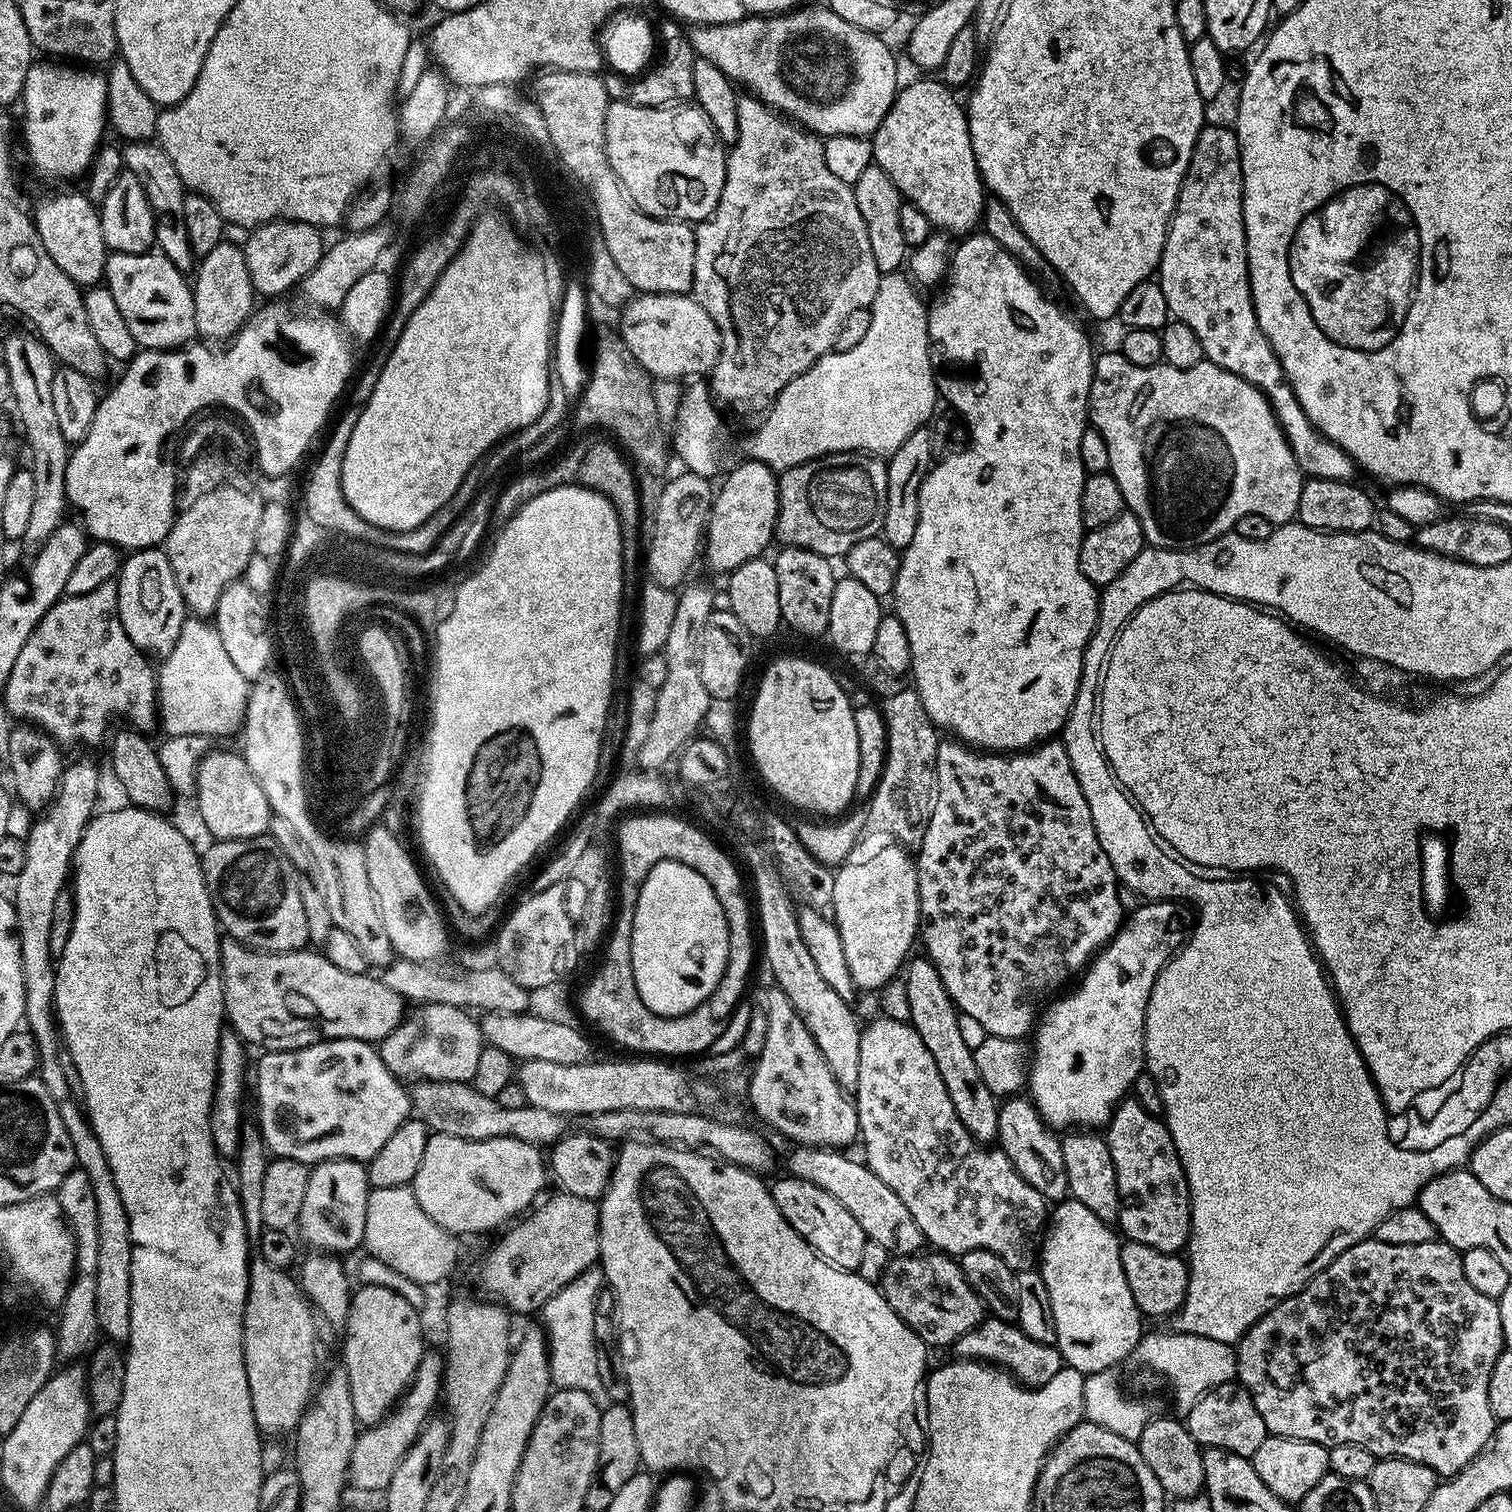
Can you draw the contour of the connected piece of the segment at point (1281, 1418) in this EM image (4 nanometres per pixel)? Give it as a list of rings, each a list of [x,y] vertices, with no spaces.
[[[1369,1238],[1338,1254],[1328,1268],[1320,1271],[1295,1296],[1287,1296],[1277,1302],[1257,1324],[1250,1326],[1235,1349],[1236,1374],[1239,1384],[1250,1394],[1254,1406],[1258,1406],[1258,1414],[1262,1414],[1262,1422],[1266,1422],[1271,1435],[1318,1442],[1325,1446],[1354,1442],[1354,1446],[1366,1446],[1366,1450],[1377,1458],[1413,1460],[1430,1466],[1437,1477],[1447,1478],[1461,1472],[1492,1443],[1498,1421],[1490,1410],[1490,1370],[1494,1370],[1498,1354],[1505,1350],[1499,1303],[1470,1286],[1462,1270],[1462,1255],[1455,1248],[1439,1238],[1418,1246],[1390,1246],[1390,1242]]]

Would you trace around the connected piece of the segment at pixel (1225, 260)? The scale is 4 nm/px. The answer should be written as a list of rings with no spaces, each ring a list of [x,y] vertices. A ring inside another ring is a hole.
[[[1231,127],[1201,128],[1196,148],[1192,152],[1192,161],[1188,164],[1187,179],[1180,190],[1182,203],[1178,208],[1179,219],[1180,216],[1184,219],[1184,244],[1192,255],[1192,261],[1189,264],[1180,264],[1179,223],[1169,224],[1164,256],[1158,269],[1158,282],[1162,286],[1162,294],[1166,294],[1169,313],[1190,326],[1194,334],[1198,334],[1207,363],[1225,368],[1235,376],[1257,378],[1256,376],[1271,374],[1274,357],[1266,334],[1262,334],[1258,326],[1258,318],[1252,305],[1252,284],[1248,281],[1248,243],[1244,233],[1244,185],[1237,182],[1240,175],[1240,144],[1236,141],[1235,131]],[[1219,188],[1224,197],[1217,204],[1211,204],[1208,196],[1214,195]]]

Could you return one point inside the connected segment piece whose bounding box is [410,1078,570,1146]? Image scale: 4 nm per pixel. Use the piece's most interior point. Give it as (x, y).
(451, 1108)

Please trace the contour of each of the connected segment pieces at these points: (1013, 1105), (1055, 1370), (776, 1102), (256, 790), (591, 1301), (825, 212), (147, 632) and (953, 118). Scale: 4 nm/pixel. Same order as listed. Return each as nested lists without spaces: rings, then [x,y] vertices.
[[[1016,1094],[1005,1099],[998,1114],[998,1147],[1010,1158],[1014,1170],[1022,1176],[1045,1202],[1059,1202],[1068,1196],[1066,1158],[1062,1158],[1061,1137],[1041,1120],[1031,1099]]]
[[[996,1317],[985,1319],[983,1324],[968,1331],[955,1341],[952,1350],[959,1359],[978,1360],[990,1363],[1012,1373],[1025,1388],[1041,1388],[1058,1375],[1064,1367],[1060,1350],[1053,1344],[1034,1342],[1029,1335],[1011,1321],[999,1320]]]
[[[772,986],[764,996],[762,1007],[766,1014],[766,1046],[762,1046],[762,1054],[755,1057],[752,1068],[752,1080],[747,1081],[746,1093],[752,1108],[773,1128],[781,1132],[791,1143],[806,1148],[830,1148],[848,1150],[852,1143],[857,1143],[860,1135],[858,1110],[855,1103],[846,1095],[843,1088],[834,1082],[834,1074],[830,1074],[830,1066],[822,1058],[822,1050],[818,1050],[818,1042],[810,1038],[810,1030],[806,1030],[806,1022],[798,1018],[798,1010],[790,1006],[790,998],[782,989]]]
[[[239,751],[208,752],[196,772],[194,802],[200,811],[200,820],[213,841],[249,840],[265,835],[272,826],[272,807],[258,778],[254,778],[250,766]]]
[[[593,1266],[578,1274],[574,1282],[558,1290],[558,1294],[554,1294],[542,1305],[542,1327],[548,1337],[548,1361],[553,1385],[556,1388],[582,1390],[590,1394],[590,1398],[594,1398],[594,1402],[602,1410],[612,1403],[612,1399],[610,1394],[606,1394],[606,1386],[602,1386],[602,1378],[598,1374],[598,1330],[594,1326],[594,1318],[596,1299],[605,1284],[603,1271]]]
[[[808,138],[808,140],[803,144],[800,140],[788,140],[785,144],[780,144],[777,148],[772,148],[768,152],[768,160],[756,160],[755,152],[759,150],[760,144],[756,140],[748,141],[744,140],[741,144],[736,144],[727,153],[726,159],[728,162],[728,176],[724,179],[724,189],[720,195],[720,201],[718,206],[712,212],[712,215],[707,220],[699,221],[695,225],[694,231],[696,233],[696,257],[694,258],[694,274],[692,275],[692,294],[696,297],[703,309],[710,314],[710,318],[713,318],[716,328],[720,332],[720,354],[719,360],[712,368],[710,373],[710,385],[711,391],[715,396],[717,401],[722,402],[724,400],[726,403],[730,404],[731,408],[736,411],[736,414],[740,418],[754,418],[757,419],[764,411],[767,411],[771,407],[772,401],[776,399],[778,393],[780,393],[790,381],[794,378],[805,373],[806,370],[810,368],[814,363],[819,363],[819,360],[824,355],[830,352],[842,330],[842,326],[849,316],[848,308],[853,310],[862,310],[864,308],[870,308],[876,296],[880,292],[880,286],[882,283],[882,273],[878,262],[874,262],[874,252],[870,247],[870,234],[866,234],[866,222],[862,218],[862,210],[858,210],[858,202],[856,201],[856,194],[853,185],[842,182],[842,178],[834,178],[834,174],[830,174],[830,170],[826,166],[826,158],[824,157],[824,145],[819,139]]]
[[[159,547],[133,551],[121,567],[116,589],[118,614],[130,642],[134,642],[134,646],[149,657],[168,656],[178,642],[178,634],[182,634],[186,619],[182,590],[178,590],[168,555]]]
[[[939,79],[916,80],[899,89],[892,108],[871,137],[874,163],[886,170],[888,177],[898,186],[905,201],[917,204],[937,229],[953,232],[964,238],[977,231],[984,215],[986,189],[980,178],[980,168],[972,149],[968,118],[963,103],[956,101],[957,93]]]

